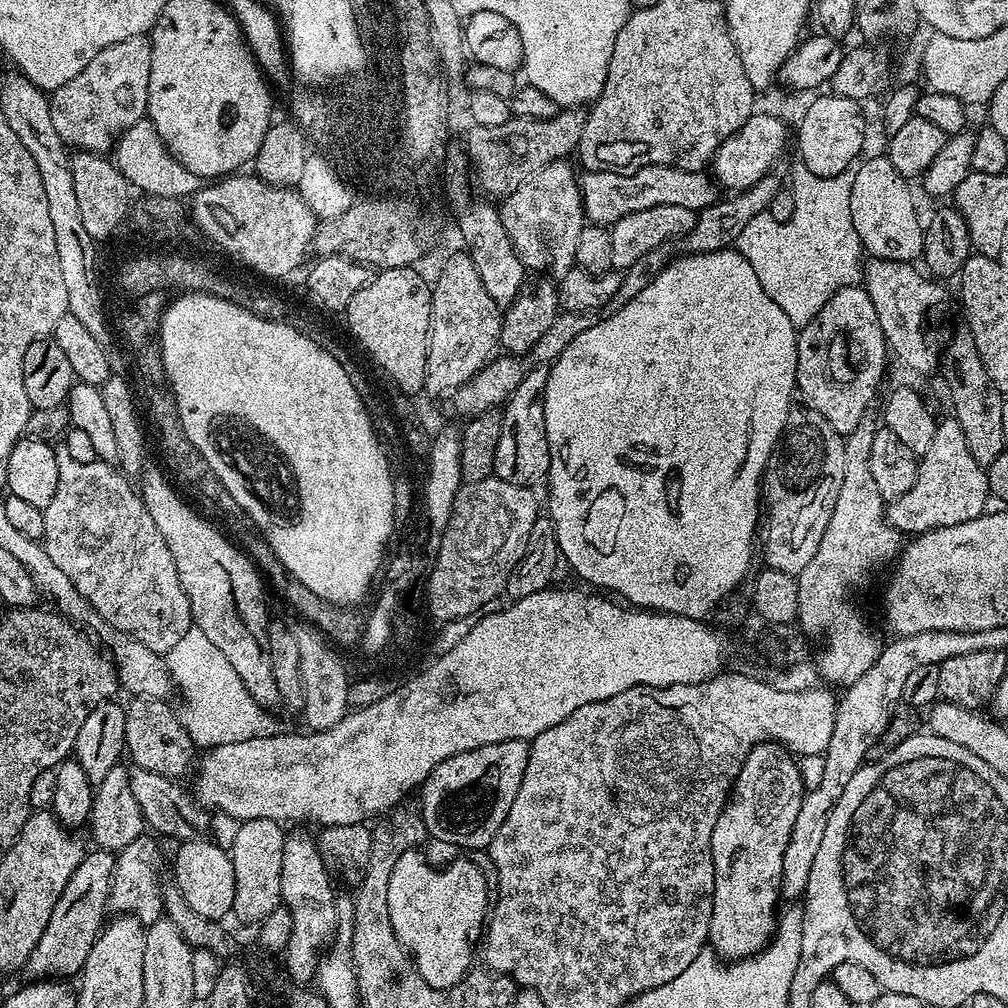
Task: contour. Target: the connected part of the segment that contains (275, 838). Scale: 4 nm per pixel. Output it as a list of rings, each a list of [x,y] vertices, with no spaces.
[[[274,819],[241,821],[237,837],[228,849],[235,876],[231,913],[242,922],[261,923],[276,908],[281,907],[282,846],[286,835],[285,829],[282,828],[283,825]]]

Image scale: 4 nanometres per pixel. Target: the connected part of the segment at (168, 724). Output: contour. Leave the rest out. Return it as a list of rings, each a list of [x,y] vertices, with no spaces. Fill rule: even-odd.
[[[136,698],[126,708],[126,734],[124,746],[131,763],[137,764],[143,770],[153,771],[154,774],[171,778],[182,778],[189,775],[194,764],[192,752],[194,745],[190,734],[183,726],[177,709],[168,705],[167,699]]]

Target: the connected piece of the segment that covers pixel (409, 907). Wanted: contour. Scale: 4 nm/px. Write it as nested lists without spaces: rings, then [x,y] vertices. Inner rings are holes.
[[[416,850],[402,854],[402,858],[398,858],[398,863],[394,866],[394,874],[390,874],[390,890],[386,890],[386,902],[390,906],[390,926],[394,926],[397,942],[425,982],[432,988],[453,988],[473,967],[472,955],[475,952],[477,955],[478,941],[490,912],[490,880],[479,863],[456,860],[445,868],[431,868],[420,854]]]

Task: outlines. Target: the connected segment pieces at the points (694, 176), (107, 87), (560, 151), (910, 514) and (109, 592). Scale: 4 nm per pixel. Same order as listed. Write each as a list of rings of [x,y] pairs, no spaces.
[[[651,164],[634,168],[631,172],[585,171],[579,181],[585,217],[591,223],[603,226],[616,224],[618,218],[626,218],[626,214],[634,214],[634,210],[646,210],[649,206],[686,206],[692,212],[699,213],[700,209],[710,207],[718,199],[718,185],[707,171],[691,172],[677,168],[675,164]]]
[[[147,35],[114,42],[94,54],[82,74],[74,74],[70,82],[51,93],[54,130],[65,145],[79,151],[111,153],[122,133],[147,117],[151,53],[152,41]]]
[[[451,95],[448,123],[464,134],[469,163],[476,164],[476,180],[483,195],[493,199],[509,196],[535,171],[550,162],[565,159],[579,147],[584,129],[585,111],[580,108],[561,109],[548,120],[512,117],[505,125],[478,126],[468,112],[468,96]]]
[[[948,414],[945,420],[937,423],[930,450],[919,457],[914,486],[910,486],[902,498],[887,501],[886,519],[901,534],[919,534],[958,526],[985,515],[984,503],[988,495],[988,473],[974,462],[962,435],[962,426],[958,426],[955,415]]]
[[[63,442],[55,445],[58,458],[58,490],[50,506],[44,510],[43,546],[46,554],[72,581],[82,598],[98,612],[106,623],[132,636],[150,650],[168,653],[193,626],[190,602],[178,582],[174,558],[166,546],[166,538],[158,534],[154,518],[146,510],[140,493],[131,488],[129,477],[119,467],[97,458],[94,462],[78,462],[70,458]]]

